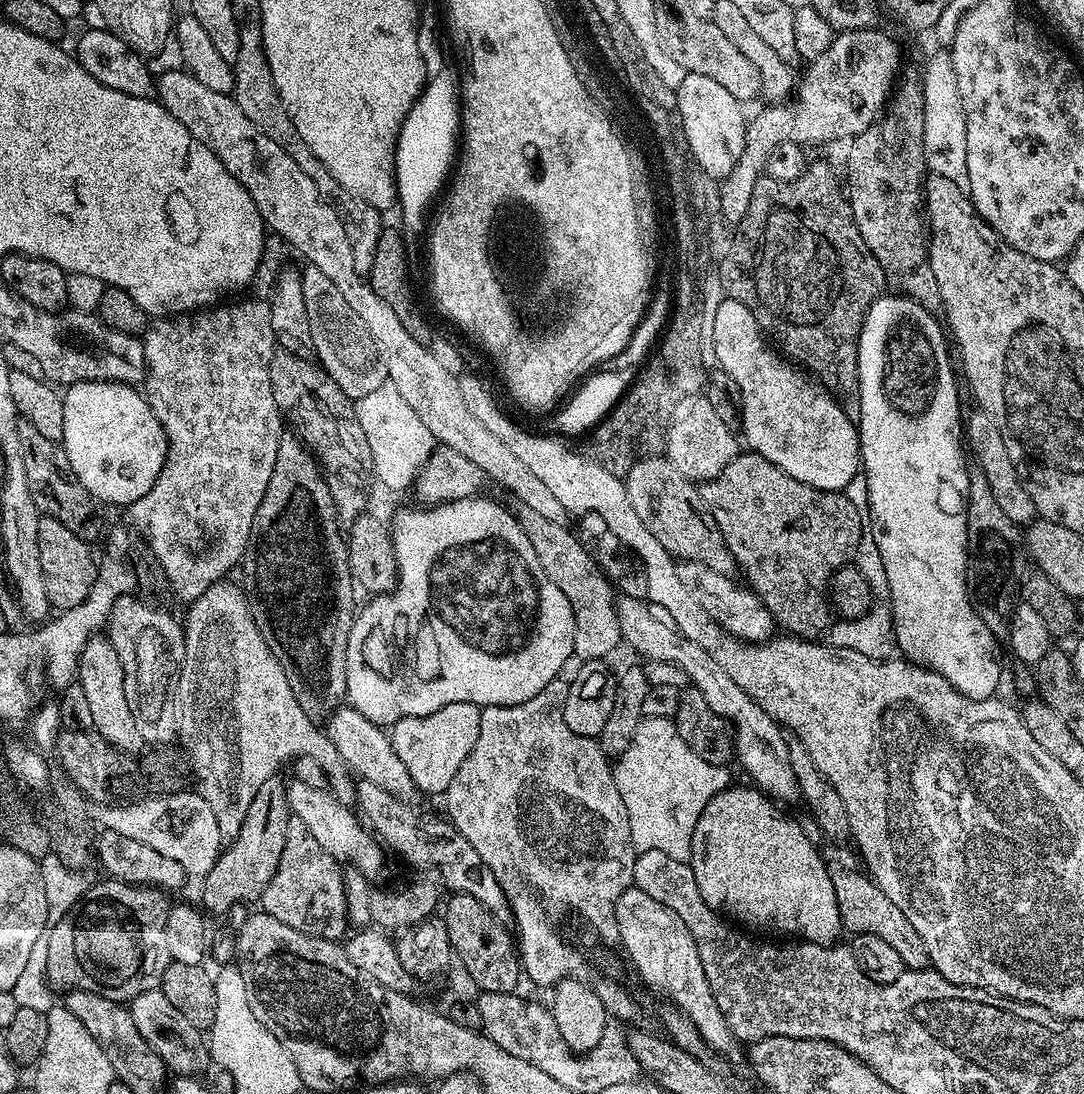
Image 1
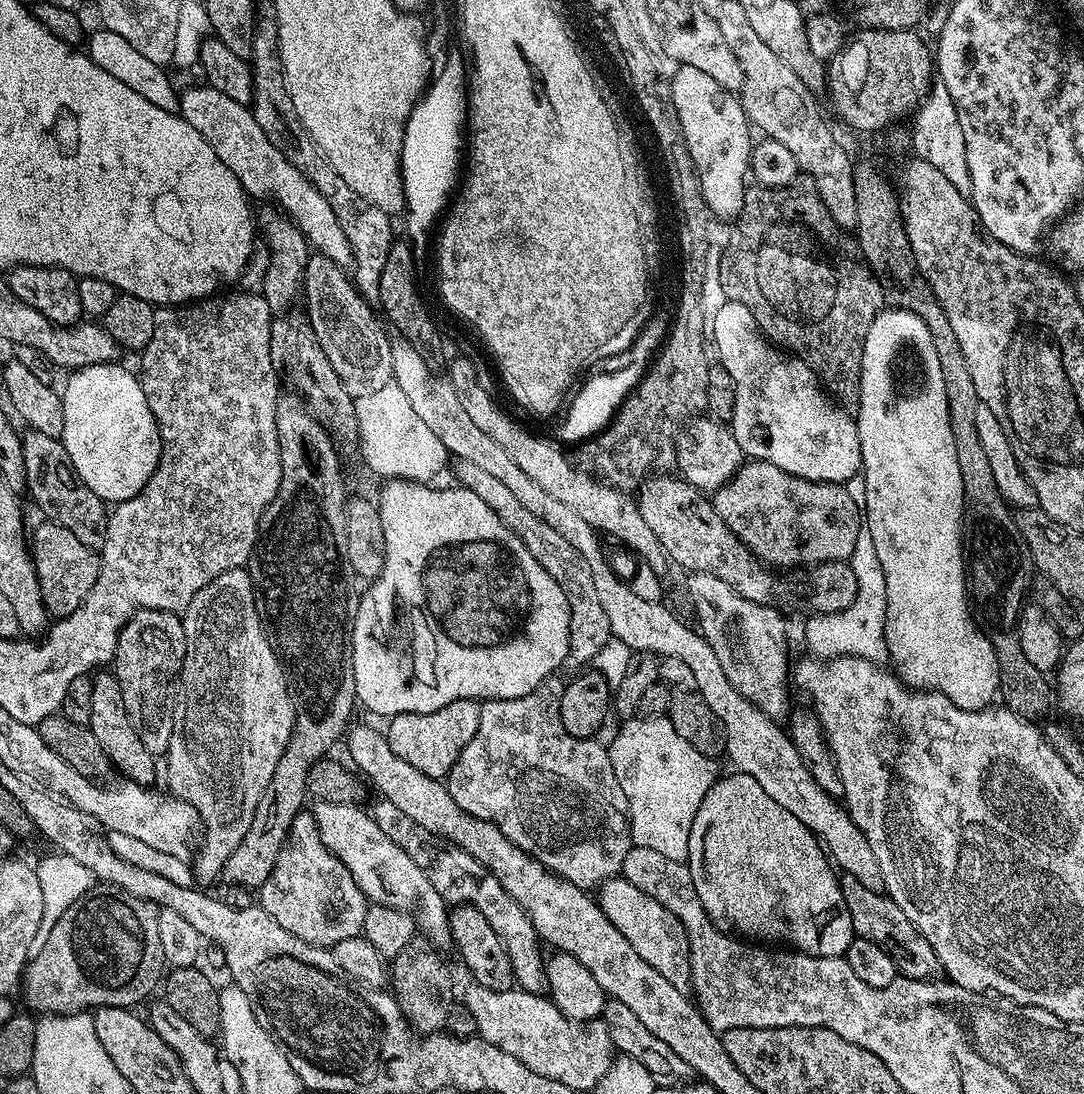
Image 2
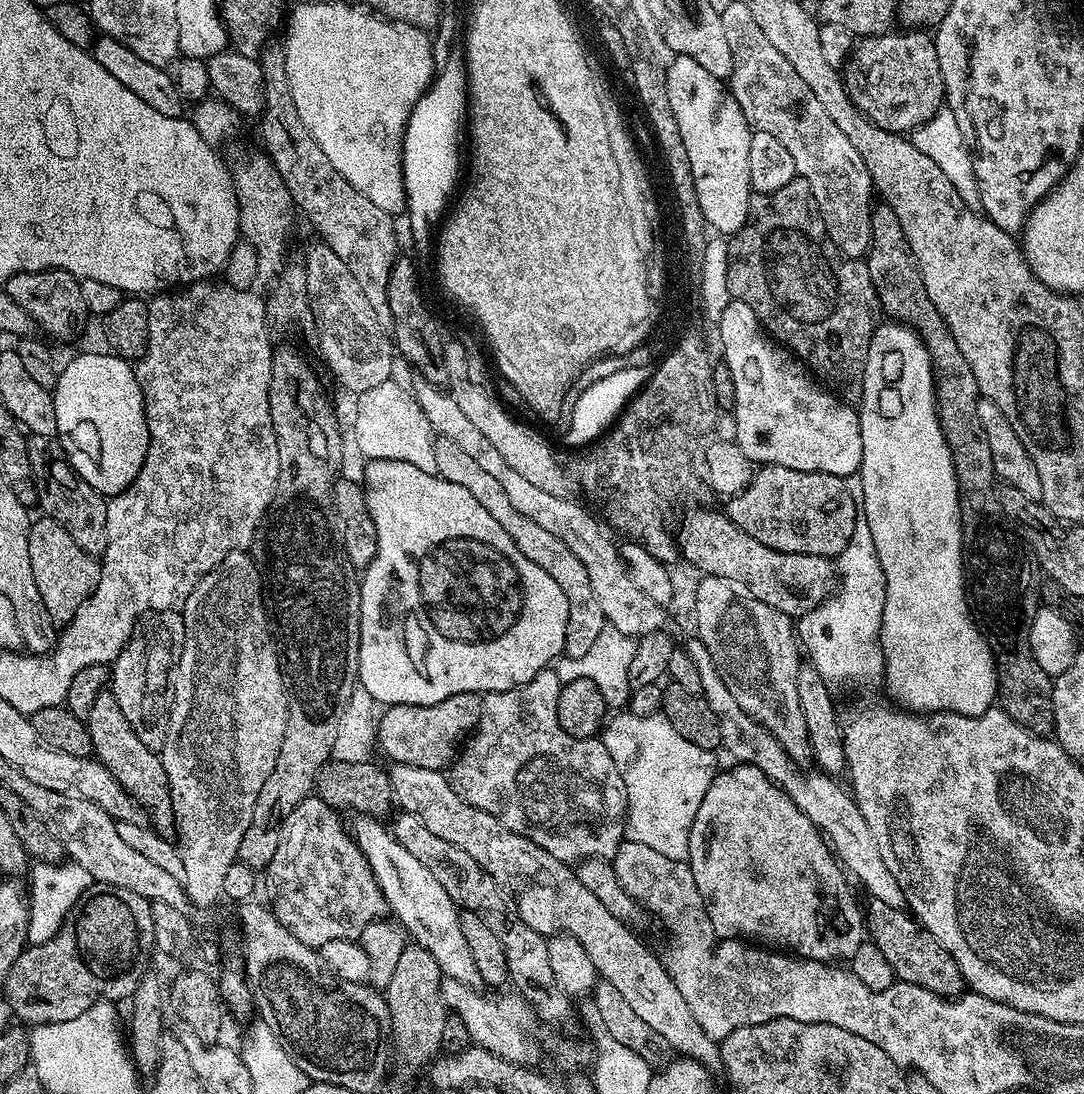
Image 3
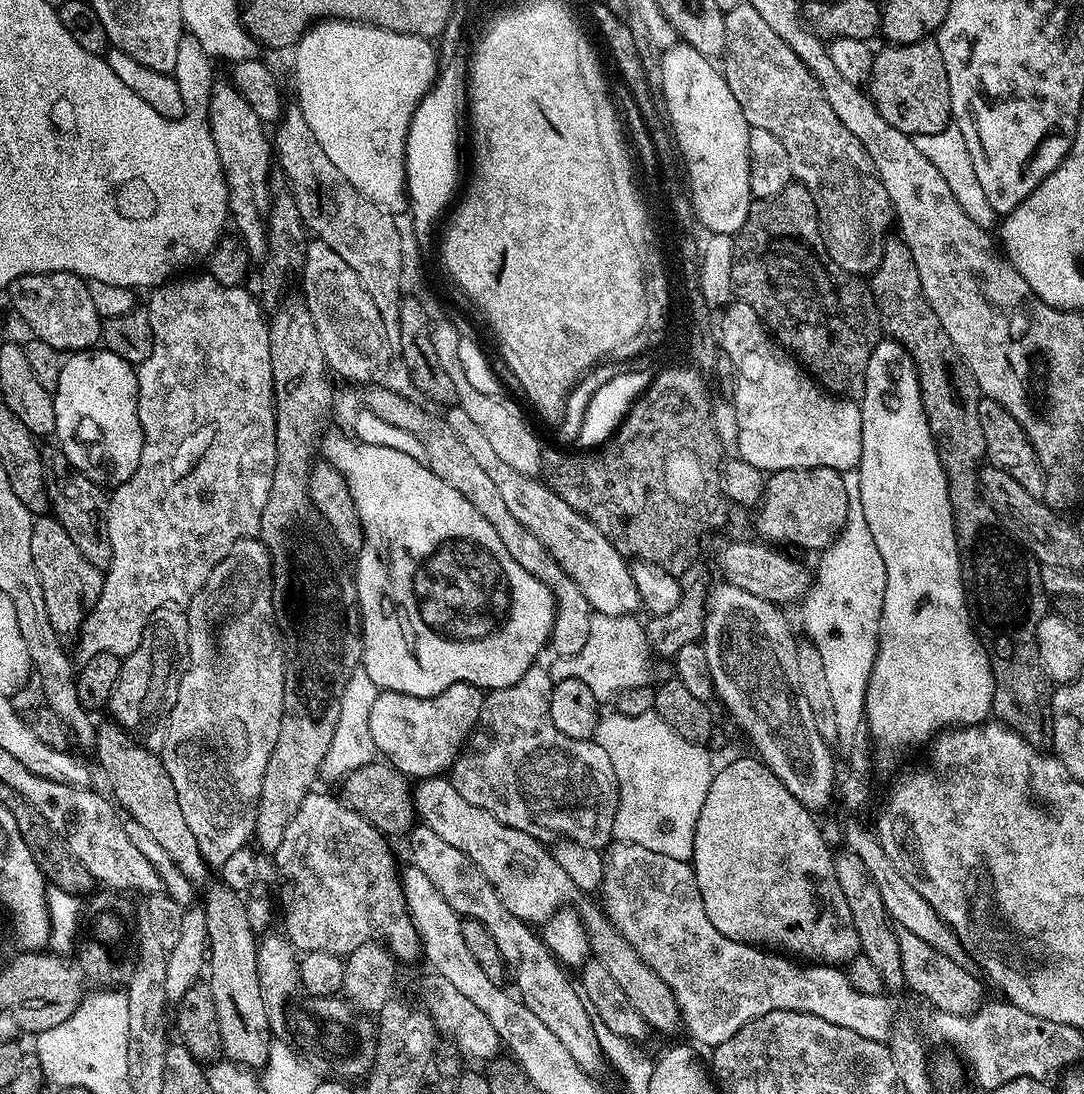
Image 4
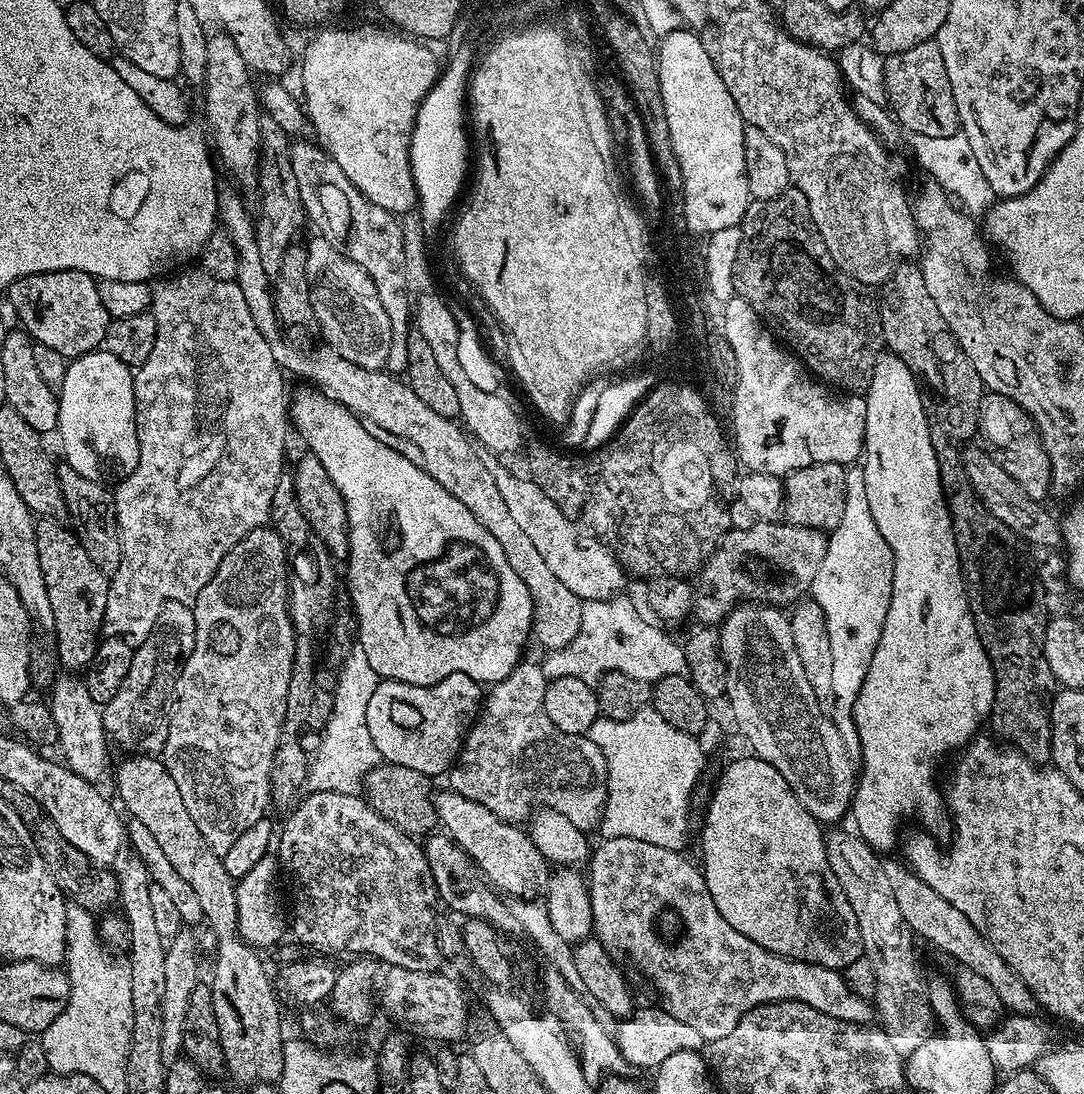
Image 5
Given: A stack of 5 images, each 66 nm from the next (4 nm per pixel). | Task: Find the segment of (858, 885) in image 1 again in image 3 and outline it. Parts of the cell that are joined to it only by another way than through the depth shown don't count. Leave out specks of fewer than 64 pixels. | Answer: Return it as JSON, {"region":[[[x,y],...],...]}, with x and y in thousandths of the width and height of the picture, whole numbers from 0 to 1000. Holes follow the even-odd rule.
{"region":[[[802,822],[799,826],[799,852],[804,862],[817,872],[817,879],[831,899],[851,901],[866,910],[881,912],[890,906],[891,893],[885,881],[868,867],[866,861],[834,830],[817,828],[817,824]]]}

